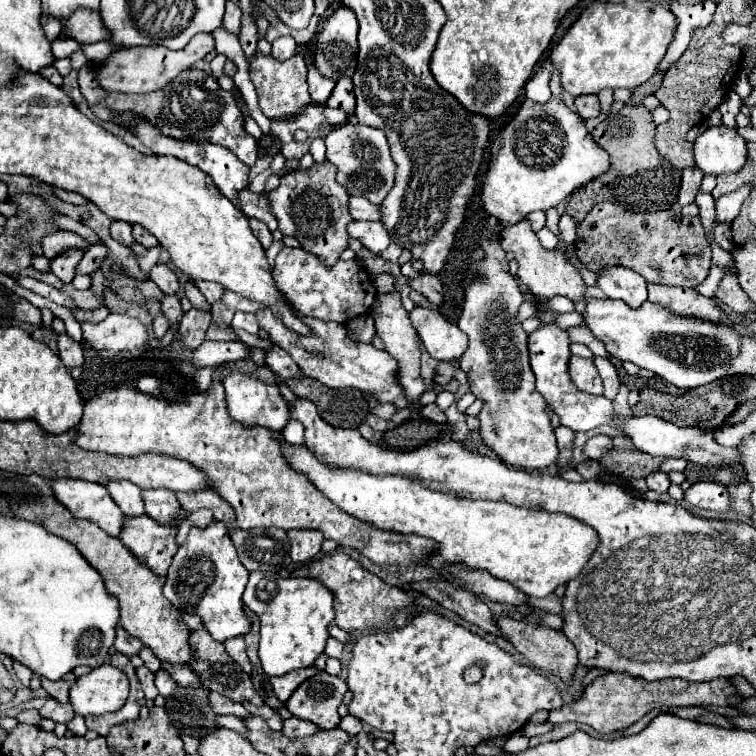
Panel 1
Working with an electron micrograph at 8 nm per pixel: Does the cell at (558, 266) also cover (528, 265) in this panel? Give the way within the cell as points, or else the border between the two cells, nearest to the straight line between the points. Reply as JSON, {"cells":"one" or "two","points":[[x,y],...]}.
{"cells":"one","points":[[543,269]]}

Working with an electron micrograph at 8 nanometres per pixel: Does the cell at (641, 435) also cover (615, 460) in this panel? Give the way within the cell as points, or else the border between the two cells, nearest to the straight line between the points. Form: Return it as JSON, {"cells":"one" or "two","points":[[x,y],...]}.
{"cells":"two","points":[[623,434],[631,438],[633,444],[639,450],[641,450],[641,452],[646,452],[651,456],[660,456],[668,458]]}

